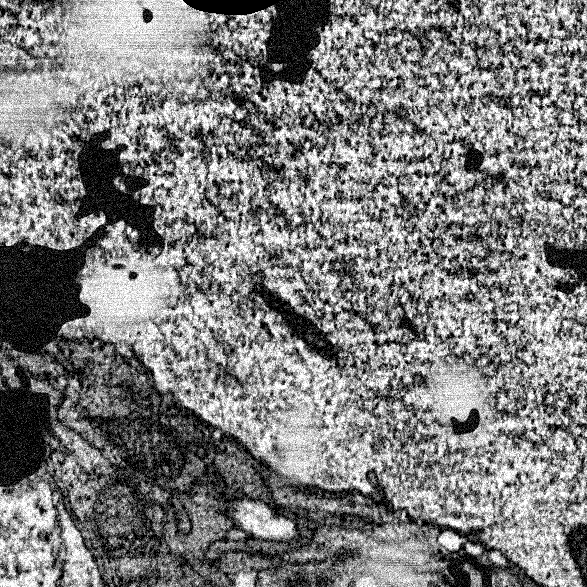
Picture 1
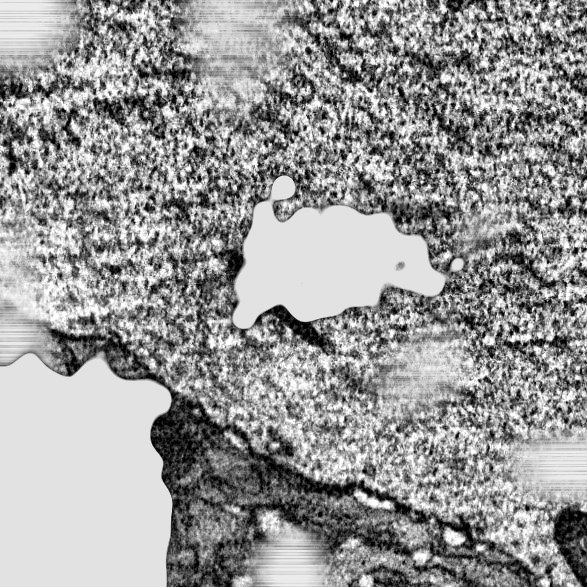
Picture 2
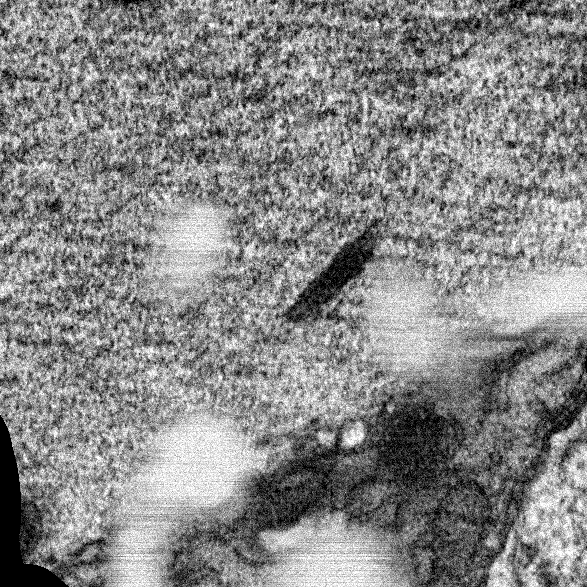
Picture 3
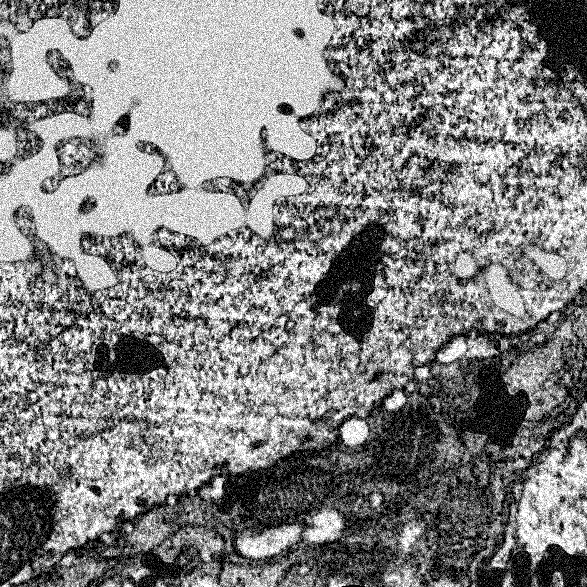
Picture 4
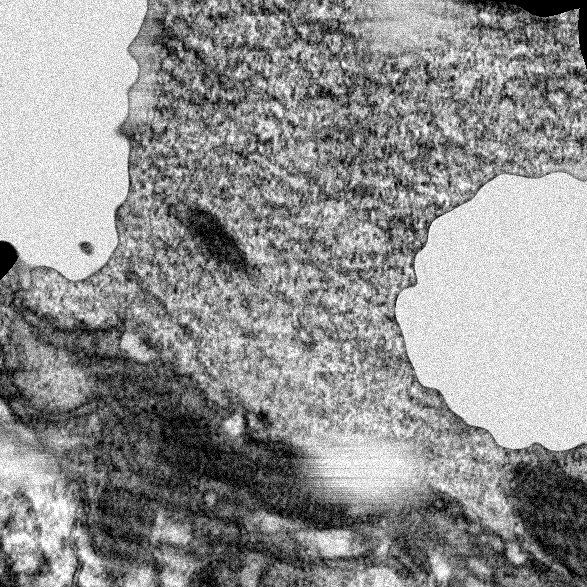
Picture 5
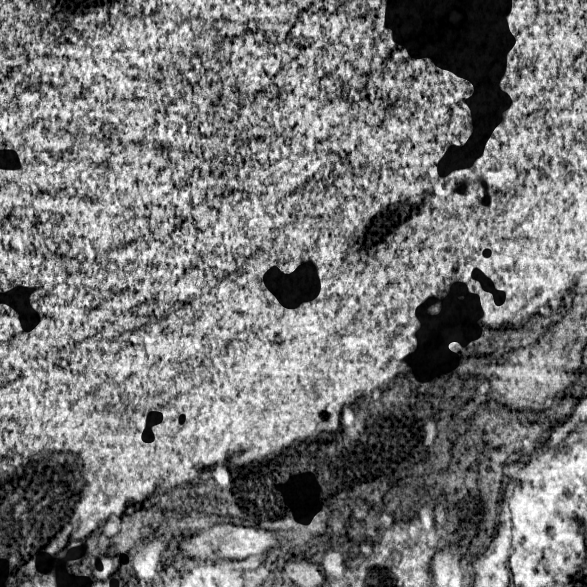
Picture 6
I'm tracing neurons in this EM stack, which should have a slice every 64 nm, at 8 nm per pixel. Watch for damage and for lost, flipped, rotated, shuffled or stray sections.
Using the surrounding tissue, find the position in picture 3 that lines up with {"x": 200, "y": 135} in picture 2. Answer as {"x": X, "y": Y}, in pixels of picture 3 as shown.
{"x": 386, "y": 135}

